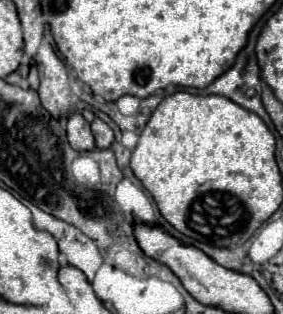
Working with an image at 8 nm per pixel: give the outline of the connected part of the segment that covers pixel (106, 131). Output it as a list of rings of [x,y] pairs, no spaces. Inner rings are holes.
[[[95,118],[91,122],[91,132],[95,136],[95,146],[97,148],[109,148],[113,144],[113,130],[101,118]]]

